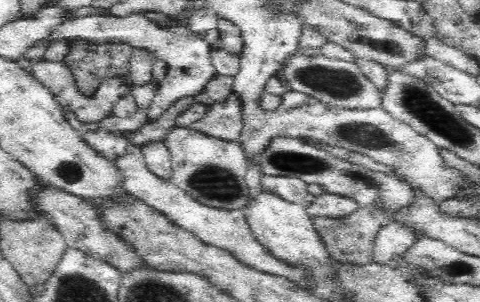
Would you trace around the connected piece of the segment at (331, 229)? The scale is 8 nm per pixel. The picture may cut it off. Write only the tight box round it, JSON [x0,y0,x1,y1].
[314,209,388,266]

